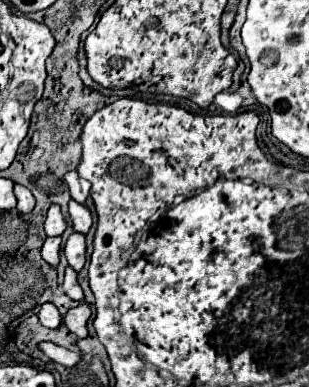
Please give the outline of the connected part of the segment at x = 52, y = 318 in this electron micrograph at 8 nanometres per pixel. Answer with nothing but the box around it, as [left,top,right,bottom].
[38,304,62,330]

